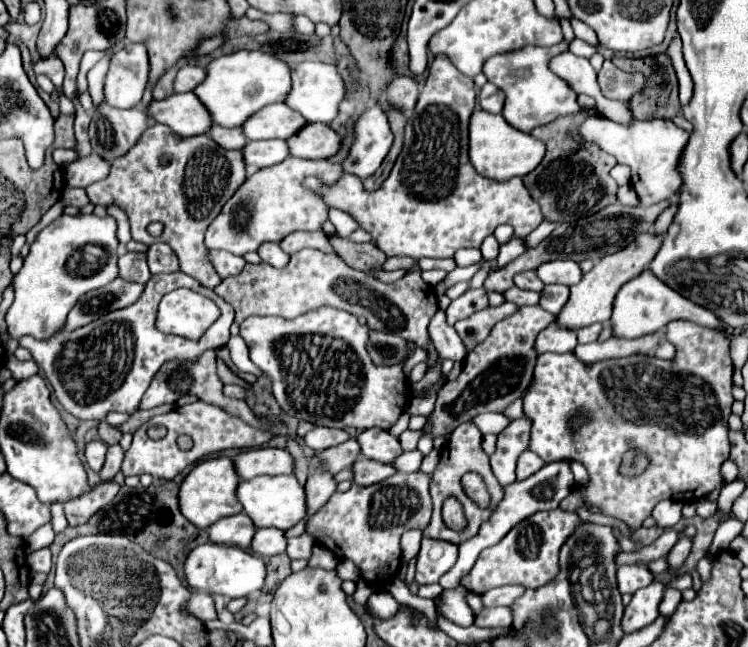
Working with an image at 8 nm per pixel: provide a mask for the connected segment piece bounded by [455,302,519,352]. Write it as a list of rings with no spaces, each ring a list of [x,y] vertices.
[[[505,302],[503,306],[487,306],[485,310],[479,310],[475,312],[473,316],[469,318],[463,318],[455,324],[455,330],[457,334],[465,340],[465,346],[467,346],[467,352],[471,352],[477,344],[481,344],[481,340],[485,340],[485,336],[489,336],[491,328],[503,320],[505,316],[511,316],[515,314],[519,308],[517,304],[511,304],[511,302]]]

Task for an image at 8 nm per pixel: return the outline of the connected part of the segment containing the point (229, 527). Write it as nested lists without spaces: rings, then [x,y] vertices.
[[[241,512],[241,514],[235,514],[235,516],[215,522],[207,532],[209,532],[211,542],[249,548],[253,536],[257,532],[257,526],[245,512]]]

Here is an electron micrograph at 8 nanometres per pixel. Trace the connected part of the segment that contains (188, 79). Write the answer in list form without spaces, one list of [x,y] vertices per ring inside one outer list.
[[[195,64],[183,66],[175,78],[175,92],[191,92],[193,88],[197,88],[197,84],[205,80],[205,74],[205,68],[199,68]]]

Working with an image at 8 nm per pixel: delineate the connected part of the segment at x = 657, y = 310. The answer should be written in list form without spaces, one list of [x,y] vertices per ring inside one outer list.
[[[645,270],[637,278],[629,280],[627,284],[623,284],[623,288],[617,292],[615,304],[613,304],[613,316],[609,318],[609,326],[613,328],[613,338],[633,340],[633,338],[641,338],[645,334],[653,334],[661,328],[665,328],[673,320],[689,320],[689,322],[699,324],[703,328],[715,328],[723,334],[727,332],[727,326],[713,312],[683,298],[673,288],[669,288],[667,284],[657,280],[657,276],[653,276],[649,270]]]

